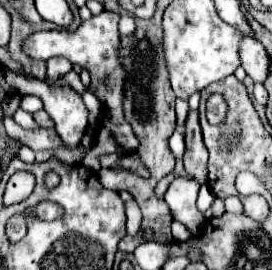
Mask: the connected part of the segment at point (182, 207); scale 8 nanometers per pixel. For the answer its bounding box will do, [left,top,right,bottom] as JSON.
[164,178,202,232]

